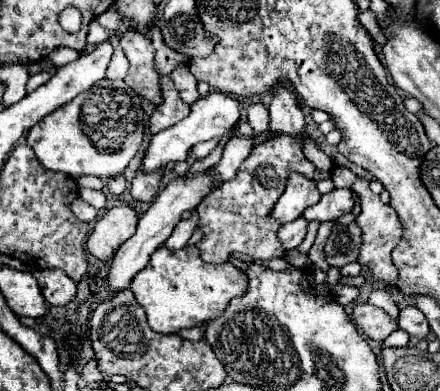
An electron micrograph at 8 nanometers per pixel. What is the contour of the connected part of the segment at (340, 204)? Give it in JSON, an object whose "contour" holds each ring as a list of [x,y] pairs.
{"contour":[[[334,188],[332,192],[324,194],[320,198],[318,204],[310,206],[302,218],[306,218],[308,222],[316,220],[316,222],[326,222],[326,220],[338,220],[342,214],[348,214],[354,206],[354,198],[352,198],[352,190],[338,190]]]}

